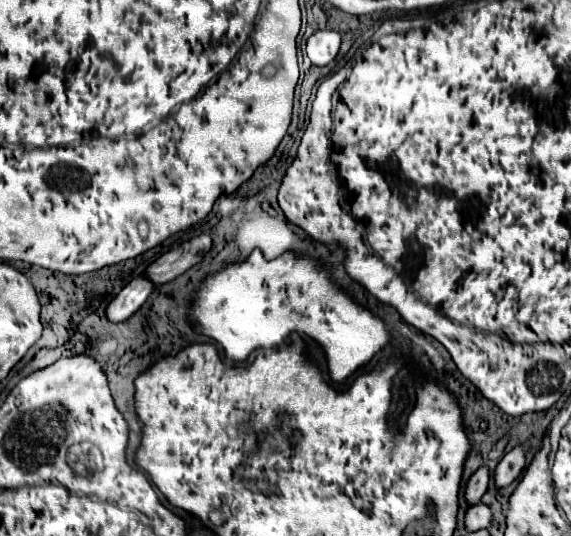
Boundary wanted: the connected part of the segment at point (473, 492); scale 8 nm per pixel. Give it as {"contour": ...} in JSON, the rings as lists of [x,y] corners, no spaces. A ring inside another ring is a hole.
{"contour":[[[488,466],[478,468],[478,470],[470,476],[468,486],[466,486],[466,500],[468,500],[468,504],[476,504],[476,502],[486,494],[488,484],[490,484],[490,476],[492,476],[492,472],[490,472]]]}

